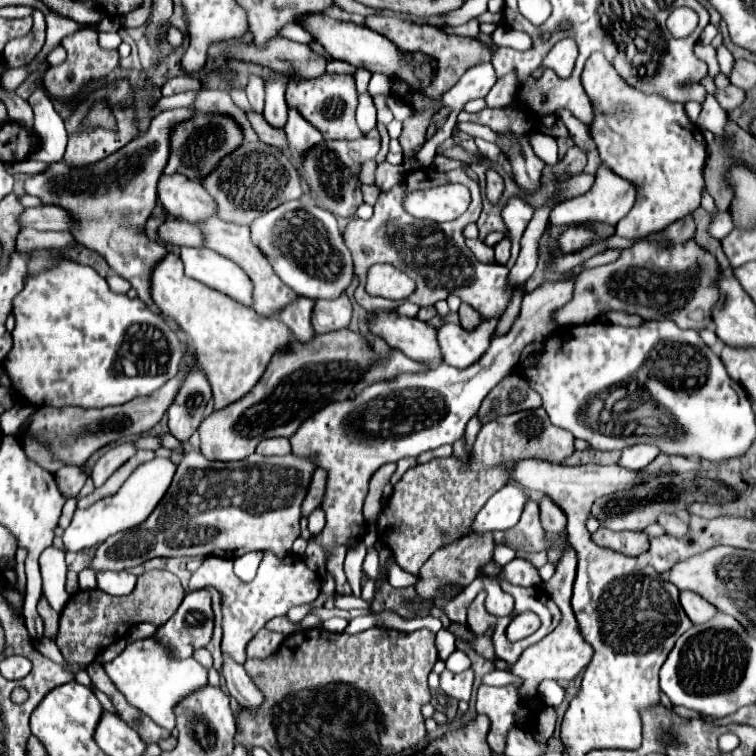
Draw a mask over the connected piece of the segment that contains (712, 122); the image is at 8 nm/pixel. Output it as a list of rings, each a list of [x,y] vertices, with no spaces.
[[[707,94],[697,124],[705,126],[707,130],[711,130],[711,132],[715,132],[715,134],[719,134],[719,136],[725,138],[725,130],[723,128],[725,128],[727,122],[729,122],[727,112],[717,104],[717,100],[715,100],[713,94]]]

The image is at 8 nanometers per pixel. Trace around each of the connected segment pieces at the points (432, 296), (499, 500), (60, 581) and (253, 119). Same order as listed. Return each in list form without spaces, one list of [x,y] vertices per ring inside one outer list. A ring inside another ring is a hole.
[[[435,168],[413,170],[407,174],[403,184],[393,186],[389,192],[381,192],[379,200],[375,204],[373,218],[371,220],[353,218],[347,224],[345,234],[343,234],[345,246],[349,248],[349,252],[353,256],[355,280],[359,280],[359,284],[355,288],[357,304],[361,304],[367,312],[377,312],[377,310],[391,312],[397,306],[401,306],[405,300],[411,300],[417,306],[433,306],[435,302],[445,300],[447,296],[455,294],[461,298],[461,302],[473,306],[483,318],[501,316],[511,300],[511,290],[507,290],[509,268],[503,264],[497,264],[497,262],[493,262],[493,264],[479,262],[473,256],[473,252],[465,246],[465,238],[463,238],[463,228],[471,222],[477,222],[481,206],[483,206],[483,198],[481,198],[477,182],[473,182],[463,170],[451,170],[451,172],[439,172]],[[451,182],[465,184],[473,196],[471,206],[457,220],[437,224],[431,220],[417,220],[403,210],[401,200],[405,194],[409,194],[413,190],[421,190],[421,188],[433,188],[439,184],[451,184]],[[377,262],[385,262],[385,264],[391,264],[391,266],[403,270],[411,280],[415,280],[415,292],[411,296],[407,296],[405,300],[387,300],[387,298],[379,298],[379,296],[369,296],[363,288],[363,280],[365,280],[367,268]]]
[[[507,484],[499,492],[495,492],[489,502],[479,510],[469,532],[495,532],[509,530],[519,522],[527,498],[521,486]]]
[[[49,546],[41,552],[39,556],[39,566],[41,566],[41,576],[43,576],[43,596],[47,598],[49,606],[55,608],[55,612],[61,612],[65,602],[69,600],[63,584],[65,584],[65,552]]]
[[[247,112],[247,118],[249,118],[249,122],[251,122],[251,126],[253,126],[253,130],[257,132],[257,136],[259,136],[261,142],[265,142],[265,144],[269,144],[269,146],[277,146],[277,148],[281,148],[281,150],[285,150],[285,152],[289,154],[287,136],[285,136],[283,130],[271,128],[271,126],[265,122],[265,118],[259,116],[259,114],[255,114],[255,112]]]

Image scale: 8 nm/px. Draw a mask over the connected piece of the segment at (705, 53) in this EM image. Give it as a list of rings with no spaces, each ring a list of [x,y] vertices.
[[[697,44],[695,52],[697,52],[697,56],[699,56],[703,62],[707,62],[709,74],[711,74],[711,76],[717,76],[719,64],[717,64],[717,60],[715,60],[715,48],[713,48],[713,46],[701,46],[701,44]]]

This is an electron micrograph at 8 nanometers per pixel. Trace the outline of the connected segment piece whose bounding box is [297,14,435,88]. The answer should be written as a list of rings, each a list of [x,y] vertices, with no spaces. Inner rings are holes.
[[[305,14],[305,16],[299,16],[297,22],[313,36],[313,40],[317,40],[325,48],[325,52],[329,52],[329,56],[333,60],[345,60],[357,68],[387,74],[389,78],[399,76],[399,78],[407,80],[407,84],[413,88],[417,88],[417,86],[425,88],[435,76],[435,60],[431,60],[419,52],[417,54],[403,54],[395,48],[395,44],[391,44],[391,40],[369,30],[367,26],[335,20],[335,18],[329,18],[325,14]]]

